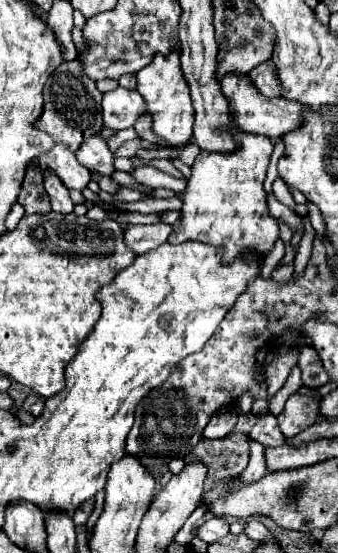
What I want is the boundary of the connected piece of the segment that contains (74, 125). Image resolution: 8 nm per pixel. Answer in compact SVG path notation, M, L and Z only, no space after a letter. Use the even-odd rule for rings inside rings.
M75 60L63 62L51 78L45 82L43 88L45 96L45 106L41 116L37 118L35 128L47 132L55 142L65 142L71 152L75 152L89 136L101 132L103 120L101 120L101 92L97 90L95 82L89 80L81 72L81 64Z

